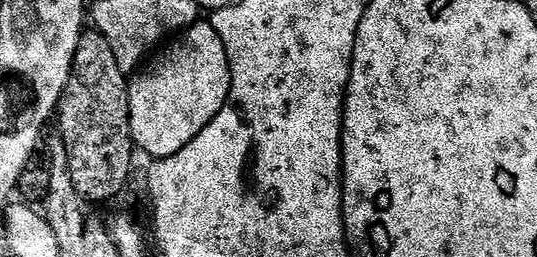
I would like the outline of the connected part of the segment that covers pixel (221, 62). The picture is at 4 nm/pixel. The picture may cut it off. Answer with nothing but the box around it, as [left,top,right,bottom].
[129,21,230,161]

